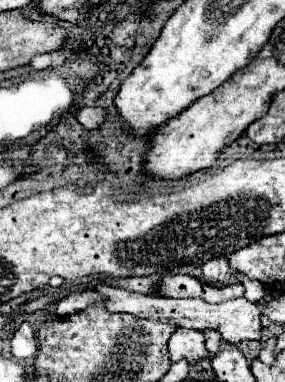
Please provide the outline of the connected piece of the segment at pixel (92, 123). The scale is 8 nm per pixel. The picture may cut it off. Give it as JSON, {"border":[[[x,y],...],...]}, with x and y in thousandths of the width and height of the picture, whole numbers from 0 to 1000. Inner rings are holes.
{"border":[[[284,280],[263,301],[263,312],[298,338],[340,338],[368,317],[368,291],[354,280]]]}

